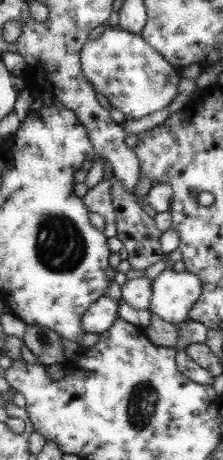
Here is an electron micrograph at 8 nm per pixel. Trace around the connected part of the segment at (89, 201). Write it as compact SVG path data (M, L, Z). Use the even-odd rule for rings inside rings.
M100 181L86 191L81 197L88 211L98 213L104 219L104 237L114 237L115 234L115 217L113 205L111 202L111 183L108 181Z

